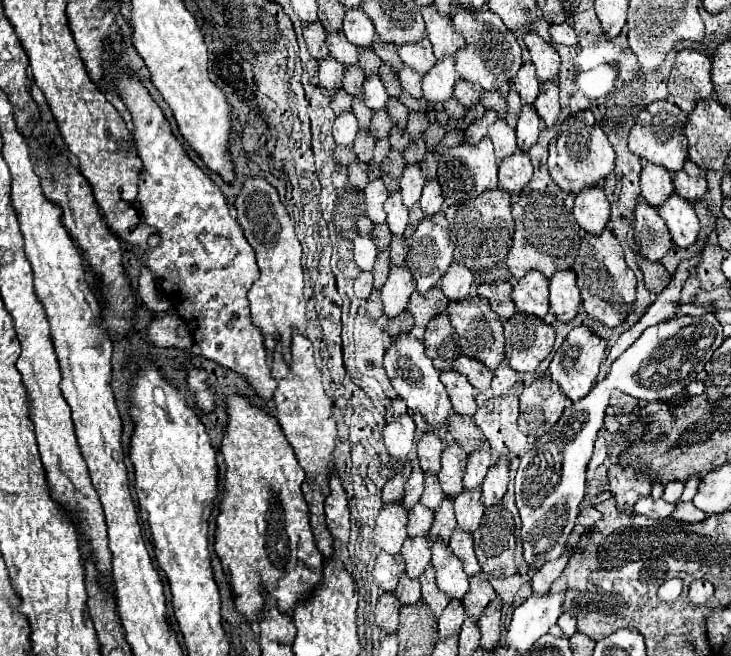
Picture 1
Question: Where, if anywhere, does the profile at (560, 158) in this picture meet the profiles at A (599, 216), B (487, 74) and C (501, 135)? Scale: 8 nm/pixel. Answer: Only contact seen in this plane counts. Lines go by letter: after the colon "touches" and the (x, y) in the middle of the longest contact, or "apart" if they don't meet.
A: touches (585, 187)
B: apart
C: apart

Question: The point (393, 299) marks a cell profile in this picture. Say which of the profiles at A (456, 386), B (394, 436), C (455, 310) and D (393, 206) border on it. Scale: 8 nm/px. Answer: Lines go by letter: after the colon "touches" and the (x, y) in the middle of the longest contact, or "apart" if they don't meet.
A: apart
B: apart
C: apart
D: apart

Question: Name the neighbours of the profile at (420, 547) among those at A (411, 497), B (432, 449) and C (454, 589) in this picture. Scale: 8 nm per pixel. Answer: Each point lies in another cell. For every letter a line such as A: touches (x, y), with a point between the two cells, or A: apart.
A: apart
B: apart
C: touches (430, 551)

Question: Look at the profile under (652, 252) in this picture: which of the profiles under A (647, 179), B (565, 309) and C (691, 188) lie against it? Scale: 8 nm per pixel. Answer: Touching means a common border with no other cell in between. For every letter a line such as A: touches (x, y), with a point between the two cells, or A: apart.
A: touches (647, 202)
B: apart
C: apart

